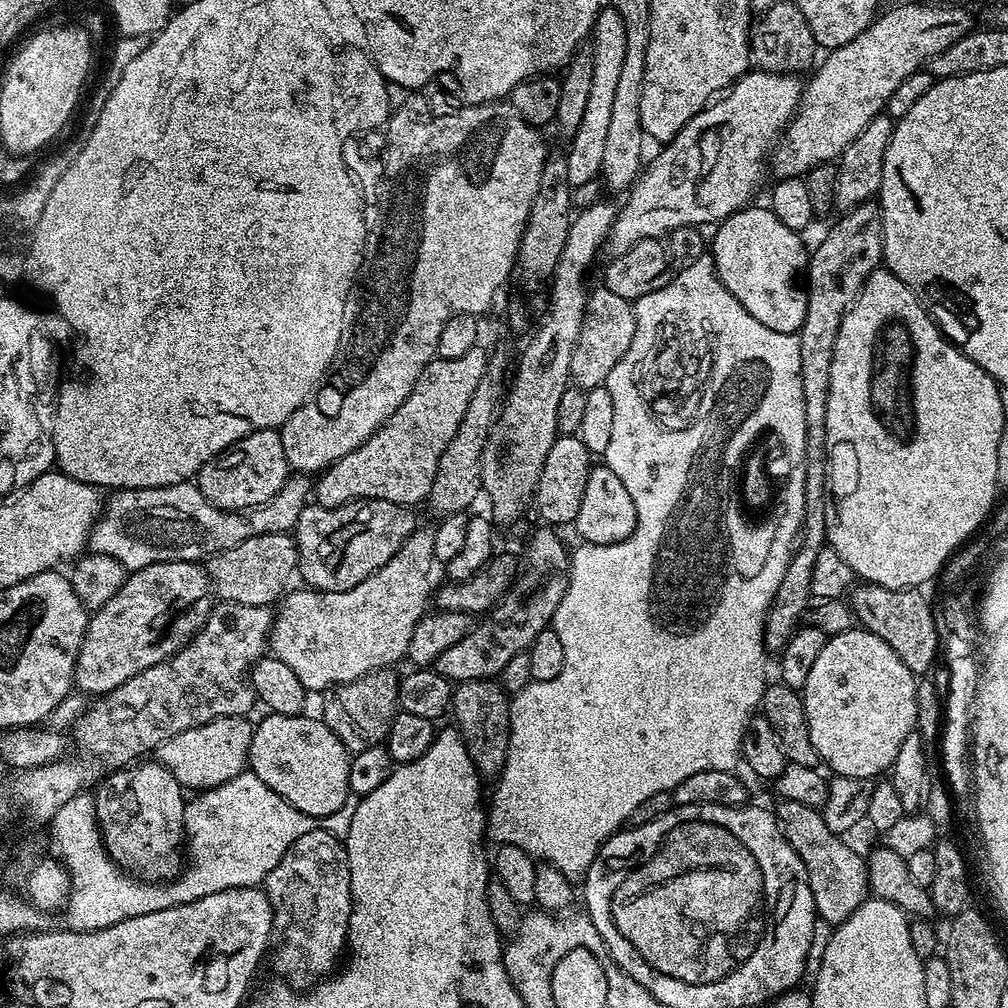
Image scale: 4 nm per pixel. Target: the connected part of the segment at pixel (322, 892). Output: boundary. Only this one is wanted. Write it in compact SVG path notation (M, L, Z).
M324 826L302 834L302 838L286 850L282 862L270 870L262 887L272 907L274 943L270 960L272 956L273 970L293 990L315 988L337 971L348 942L352 895L350 862L343 839L327 832Z

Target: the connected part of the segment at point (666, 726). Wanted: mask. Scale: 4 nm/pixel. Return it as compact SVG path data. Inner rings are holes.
M708 254L697 258L692 265L682 270L681 274L676 275L660 290L651 291L650 294L636 300L634 307L634 342L630 342L630 350L622 354L614 370L610 370L603 382L603 387L610 390L610 398L614 398L614 431L610 433L610 446L606 446L602 460L607 468L618 474L618 478L622 478L626 494L634 498L636 529L634 534L630 534L630 538L617 544L580 542L577 543L577 548L571 549L572 565L568 571L566 594L562 602L558 602L558 610L554 610L550 625L562 641L566 666L562 666L562 674L558 674L558 678L550 682L533 680L521 692L511 697L508 706L510 730L506 762L495 781L497 784L492 792L492 805L489 803L486 808L486 836L489 841L493 840L493 845L518 846L537 861L551 864L567 880L573 882L583 881L600 847L631 821L634 810L638 810L638 806L646 802L646 798L654 798L654 794L671 792L679 784L686 782L690 774L698 774L698 770L730 772L741 767L748 721L757 715L766 687L764 623L774 602L774 594L778 594L778 586L782 586L782 574L786 574L786 566L792 561L789 541L792 541L793 535L804 527L806 494L802 490L798 494L782 494L768 513L773 512L765 520L760 520L757 524L748 524L747 518L744 517L745 509L738 499L736 473L736 460L740 457L740 448L750 446L750 442L754 442L756 428L764 428L764 424L768 424L784 432L784 436L806 436L806 406L802 402L802 358L798 354L799 335L762 326L762 322L758 322L754 314L747 312L738 302L738 298L734 298L734 294L726 290L726 286L722 286L722 282L716 277L716 266ZM668 296L684 296L686 310L672 312L670 322L666 324L658 322L656 338L650 350L647 350L644 304L652 304L652 300L656 300L656 308L664 308L664 300L668 300ZM732 340L736 340L736 356L732 356L732 352L724 352L724 348L732 348ZM710 414L715 419L709 422L705 436L696 436L696 446L684 446L684 436L665 435L664 432L657 431L657 428L700 428L700 424L704 424L704 420L708 420Z

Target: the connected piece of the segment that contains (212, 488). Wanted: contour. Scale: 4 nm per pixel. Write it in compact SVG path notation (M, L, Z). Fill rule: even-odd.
M263 428L246 434L241 440L231 444L226 451L202 465L194 477L194 483L200 493L222 511L247 512L249 508L257 508L270 502L270 498L274 498L274 494L282 490L289 475L286 450L282 450L279 431Z

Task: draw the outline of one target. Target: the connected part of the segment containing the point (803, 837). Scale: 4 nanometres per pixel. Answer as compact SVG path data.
M780 800L775 805L776 821L784 832L784 837L794 846L798 858L806 866L806 874L810 882L810 894L814 898L816 915L828 926L842 923L858 906L869 899L868 861L863 855L859 856L841 833L830 830L824 821L824 813L819 808L802 806L802 802Z

